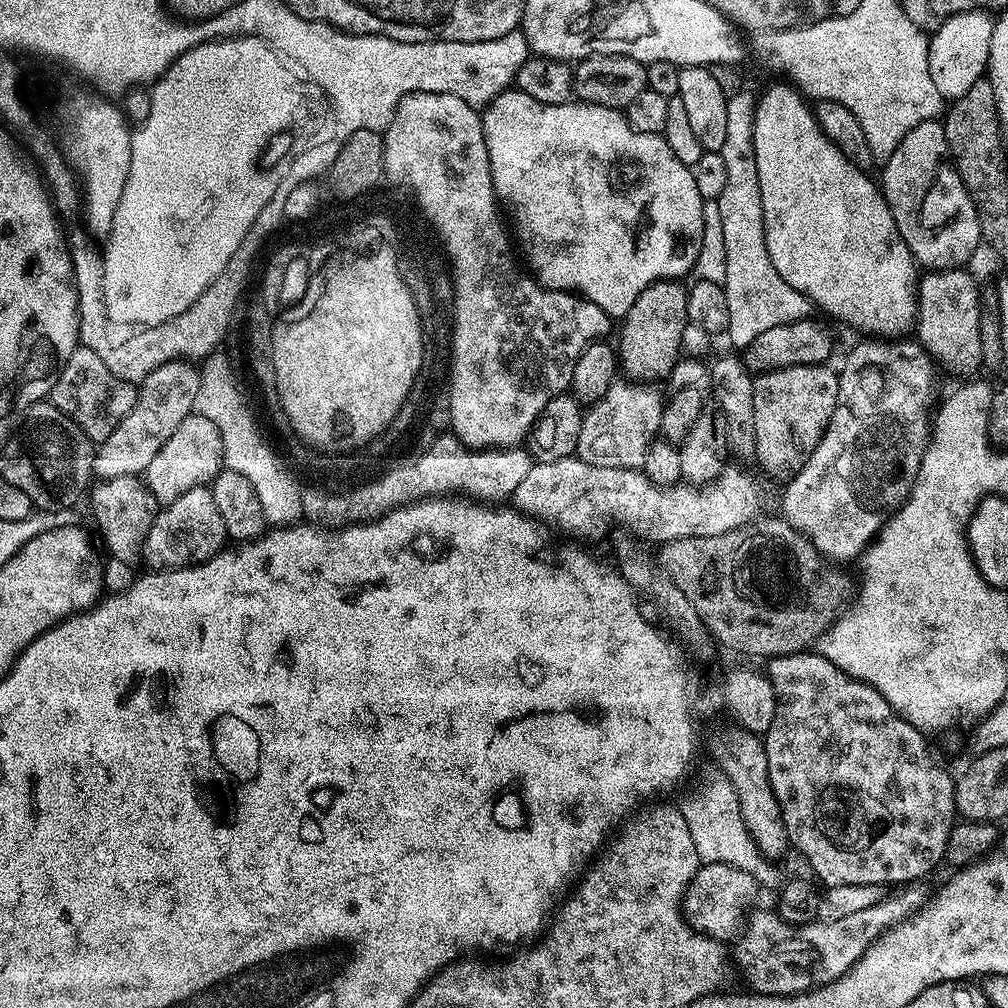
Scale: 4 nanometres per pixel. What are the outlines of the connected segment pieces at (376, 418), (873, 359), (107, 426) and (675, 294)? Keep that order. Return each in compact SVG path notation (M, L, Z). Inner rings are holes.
M388 256L365 258L364 264L356 264L356 268L348 268L348 272L342 273L340 280L334 281L332 288L324 288L318 298L316 312L302 321L293 319L290 324L277 323L272 329L272 362L276 375L278 408L288 415L293 430L304 439L305 445L313 443L325 444L328 448L348 448L348 444L360 444L360 440L368 440L372 432L384 428L388 416L395 414L396 404L400 404L404 392L408 392L408 384L412 384L412 372L416 372L420 364L420 332L416 329L416 312L412 312L412 299L408 292L404 292L402 282L396 280L392 260L388 260Z
M864 338L861 341L861 344L856 344L849 350L844 365L838 368L840 385L836 395L834 414L826 426L819 446L812 451L806 466L802 468L797 476L792 477L783 485L784 501L780 504L781 510L779 509L783 519L787 520L790 526L794 526L794 530L798 530L803 534L820 551L820 555L829 562L852 559L855 561L863 553L864 549L875 540L880 527L908 501L908 493L912 491L912 483L916 481L916 475L920 469L924 449L928 446L928 437L930 435L930 409L933 407L932 368L934 369L934 364L927 351L919 343L908 338L901 339L899 342L889 342L884 338Z
M77 346L74 354L66 362L66 366L60 368L58 382L54 382L50 393L50 402L62 414L66 414L76 425L92 439L93 445L99 446L130 414L130 410L136 405L138 388L135 383L123 381L110 372L106 363L102 362L94 350L83 346Z
M657 280L642 294L638 302L630 306L628 313L622 317L624 324L620 328L618 343L618 364L629 381L656 382L667 381L674 366L682 358L682 330L689 324L688 292L683 283L674 280Z

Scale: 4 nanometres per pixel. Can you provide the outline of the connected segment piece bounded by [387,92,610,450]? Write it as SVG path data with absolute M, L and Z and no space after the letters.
M411 92L409 96L403 96L398 102L395 124L388 133L387 163L395 177L415 185L424 208L446 234L455 259L459 323L452 414L456 430L468 443L481 445L485 450L523 445L542 410L546 410L546 402L555 396L565 395L571 389L574 362L582 358L582 350L607 337L604 335L608 332L610 318L583 296L571 292L550 292L536 283L531 275L516 269L508 253L510 236L500 225L501 213L492 188L484 121L481 113L462 102L462 98L433 92Z

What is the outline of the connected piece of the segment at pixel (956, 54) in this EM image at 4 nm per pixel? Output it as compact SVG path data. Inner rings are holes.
M987 11L963 12L954 14L942 26L931 33L928 41L928 61L930 62L930 74L934 76L934 87L938 94L942 94L945 101L957 100L974 82L978 82L988 70L988 55L990 54L990 42L992 41L992 28L994 20Z

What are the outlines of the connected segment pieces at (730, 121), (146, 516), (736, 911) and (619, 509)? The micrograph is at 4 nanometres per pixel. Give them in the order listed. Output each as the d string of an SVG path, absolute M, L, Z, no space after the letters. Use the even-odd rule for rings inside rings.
M745 90L728 98L726 143L720 151L722 162L726 162L726 186L716 199L726 244L726 280L723 284L728 307L726 337L736 350L745 349L758 334L774 326L807 320L814 312L812 301L778 274L774 262L770 262L770 250L766 250L762 190L754 154L754 118L758 100L750 92Z
M140 476L110 478L97 483L91 489L91 496L92 516L100 527L100 536L104 539L105 546L108 547L107 555L118 562L139 565L144 554L146 536L150 534L150 526L154 526L156 513L162 507L154 494L148 491L145 481Z
M701 863L687 892L684 893L682 905L684 918L695 932L701 932L703 936L710 936L721 942L728 942L728 939L731 941L741 931L753 907L752 895L756 891L758 891L756 880L750 874L746 874L746 870L738 870L738 866Z
M577 455L567 456L558 458L558 462L533 463L530 474L526 474L526 479L518 485L518 490L514 490L510 500L515 511L535 518L545 529L553 528L554 531L564 535L561 537L571 538L576 542L600 540L611 530L613 524L616 528L625 528L628 531L625 533L629 537L647 542L649 545L653 544L652 546L659 546L678 538L726 534L757 519L760 492L746 473L732 467L725 467L719 479L702 489L696 486L677 486L667 489L654 486L654 482L650 482L650 478L646 478L640 470L594 466L582 462Z

